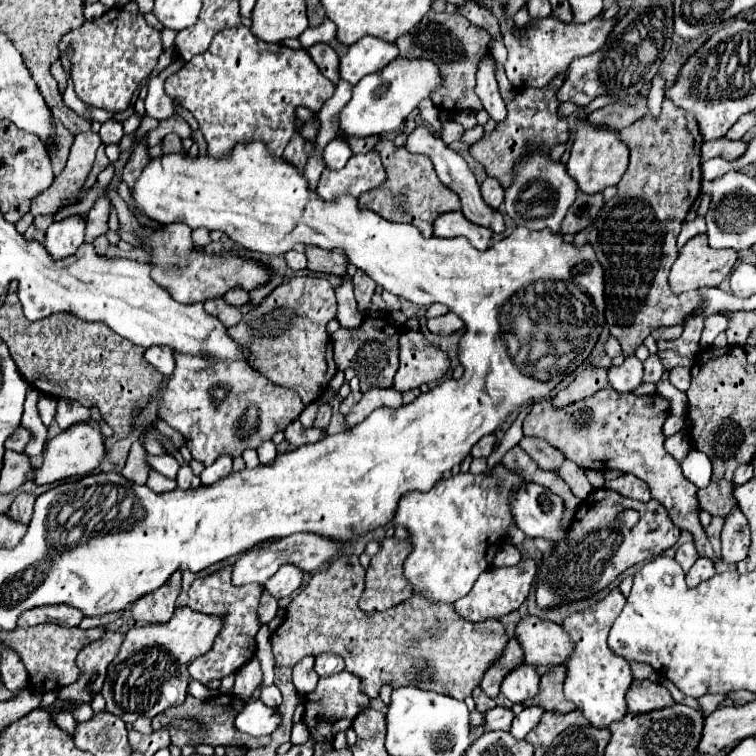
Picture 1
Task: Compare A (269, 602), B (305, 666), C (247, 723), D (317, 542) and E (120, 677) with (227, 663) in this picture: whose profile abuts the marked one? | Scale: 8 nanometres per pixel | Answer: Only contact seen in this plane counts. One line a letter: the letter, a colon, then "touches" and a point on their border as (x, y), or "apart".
A: touches (257, 609)
B: apart
C: apart
D: touches (242, 584)
E: touches (214, 638)

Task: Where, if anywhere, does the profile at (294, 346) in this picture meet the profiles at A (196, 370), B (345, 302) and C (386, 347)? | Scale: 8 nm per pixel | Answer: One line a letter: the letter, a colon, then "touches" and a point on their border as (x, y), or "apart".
A: touches (277, 384)
B: touches (336, 302)
C: touches (332, 353)

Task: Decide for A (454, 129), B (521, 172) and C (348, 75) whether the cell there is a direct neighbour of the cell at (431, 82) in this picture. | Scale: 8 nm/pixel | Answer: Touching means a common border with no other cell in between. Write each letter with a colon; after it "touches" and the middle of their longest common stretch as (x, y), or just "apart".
A: apart
B: apart
C: touches (375, 72)

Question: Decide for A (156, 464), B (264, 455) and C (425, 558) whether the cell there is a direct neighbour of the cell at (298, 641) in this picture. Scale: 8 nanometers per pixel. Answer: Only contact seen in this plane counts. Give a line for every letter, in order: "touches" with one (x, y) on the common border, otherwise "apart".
A: apart
B: apart
C: touches (430, 599)

